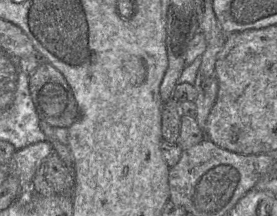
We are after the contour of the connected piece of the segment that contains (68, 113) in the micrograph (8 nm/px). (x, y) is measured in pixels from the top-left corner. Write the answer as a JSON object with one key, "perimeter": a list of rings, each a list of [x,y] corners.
{"perimeter":[[[42,62],[29,79],[31,98],[43,120],[52,127],[70,127],[80,115],[73,91],[64,75],[49,62]]]}

